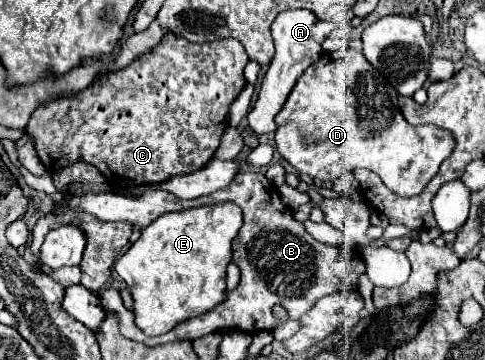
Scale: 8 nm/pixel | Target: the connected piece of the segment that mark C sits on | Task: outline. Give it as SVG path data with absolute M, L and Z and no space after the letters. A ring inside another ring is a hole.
M165 33L161 45L149 53L143 53L141 57L137 57L129 67L125 69L119 69L119 71L113 71L113 73L105 73L105 75L99 75L93 79L93 83L89 87L85 87L83 91L77 91L75 95L61 95L57 99L51 99L43 105L39 105L35 109L35 113L31 115L29 119L29 125L27 125L27 135L33 139L35 143L35 149L37 149L37 155L41 159L41 163L45 165L45 169L49 173L55 173L75 161L87 161L91 165L95 165L107 179L107 183L113 187L113 189L125 189L125 187L147 187L147 185L153 185L153 183L163 183L163 181L169 181L177 175L187 175L187 173L195 173L199 169L203 169L211 159L213 159L213 153L217 151L219 147L219 139L223 135L223 131L227 129L227 113L229 113L229 107L231 103L237 99L237 95L241 93L241 89L247 85L245 77L243 77L243 69L247 65L249 57L243 49L243 45L237 41L237 39L217 39L217 41L211 41L211 43L191 43L183 37L175 37L173 33Z

